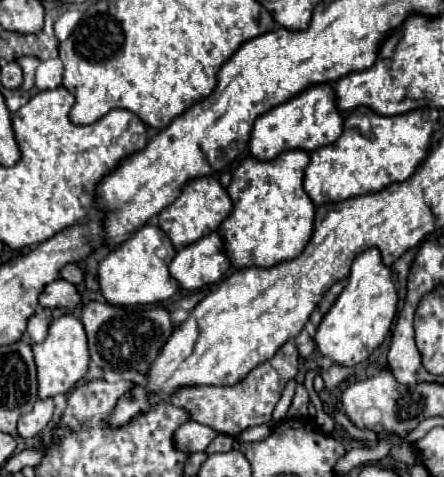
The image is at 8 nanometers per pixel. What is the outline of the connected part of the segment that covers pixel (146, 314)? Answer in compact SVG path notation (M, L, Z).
M94 300L82 306L80 320L88 336L90 360L102 370L116 370L116 372L134 368L138 374L144 374L148 370L148 364L158 356L160 346L170 338L174 330L170 314L162 308L112 306Z

